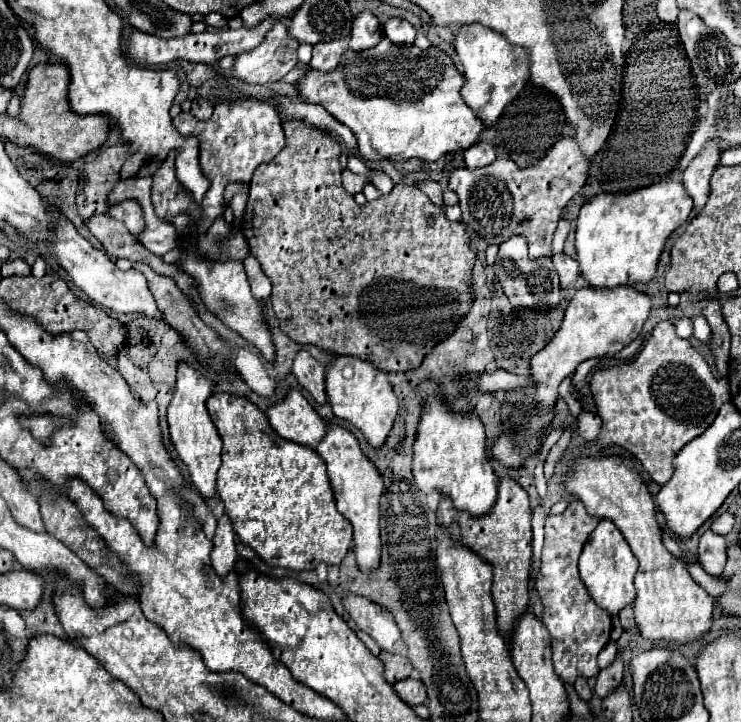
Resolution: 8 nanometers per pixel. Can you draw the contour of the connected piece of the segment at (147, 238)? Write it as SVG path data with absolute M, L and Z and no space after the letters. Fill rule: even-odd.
M150 202L142 204L142 208L146 212L146 228L140 234L138 242L144 248L148 248L152 254L164 256L166 252L176 248L178 232L176 232L176 228L170 222L158 222L158 218L154 218L154 210L152 210Z

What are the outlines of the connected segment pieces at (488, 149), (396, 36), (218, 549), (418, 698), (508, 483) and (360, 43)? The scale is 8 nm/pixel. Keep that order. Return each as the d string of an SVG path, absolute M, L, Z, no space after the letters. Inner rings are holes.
M478 142L478 144L474 144L472 148L468 148L464 152L464 160L466 160L466 166L470 170L482 168L486 164L492 164L494 158L496 158L494 156L494 148L490 144L486 144L486 142Z
M390 18L384 28L384 36L394 44L412 44L416 30L410 22L406 22L402 18Z
M226 514L218 520L218 530L214 536L214 552L212 552L212 566L218 574L228 574L236 562L236 544L234 544L234 530L232 522Z
M412 678L400 680L400 682L394 684L394 690L410 706L426 702L426 686L422 682L418 682L418 680L412 680Z
M512 478L498 480L498 498L488 514L472 516L468 512L460 512L460 532L462 544L480 554L486 562L494 566L494 586L492 596L496 604L498 628L506 638L510 636L512 624L528 608L528 574L530 574L530 558L532 558L532 528L530 528L530 500L526 490L514 482Z
M362 12L354 18L352 24L352 40L350 40L350 48L360 52L360 50L368 50L372 46L376 46L382 40L382 30L380 30L380 22L374 14L370 12Z

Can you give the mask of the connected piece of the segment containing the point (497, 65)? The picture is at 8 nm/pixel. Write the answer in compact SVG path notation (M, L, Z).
M464 24L454 30L454 48L464 64L466 84L462 88L462 98L476 112L476 116L492 126L502 110L522 92L530 80L530 54L526 48L514 46L506 36L482 26L482 24Z

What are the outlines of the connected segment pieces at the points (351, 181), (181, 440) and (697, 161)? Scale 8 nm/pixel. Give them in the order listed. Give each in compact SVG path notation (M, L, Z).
M348 168L342 172L342 184L344 184L344 190L350 192L350 194L362 192L362 188L364 188L366 182L368 182L368 178L358 176L358 174L352 174Z
M182 360L178 364L178 378L176 378L176 392L168 406L168 424L170 424L170 440L176 448L178 458L188 466L192 486L202 496L212 496L216 492L216 472L220 468L220 450L222 440L216 432L216 426L206 410L206 400L212 394L212 380L206 378L200 370L192 364Z
M706 142L706 146L682 174L686 192L694 198L694 214L698 214L698 210L704 206L708 198L708 180L718 164L718 158L720 158L720 142Z

